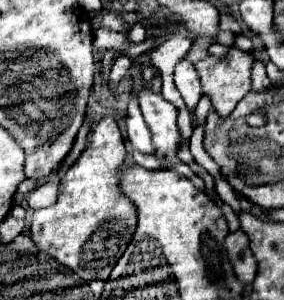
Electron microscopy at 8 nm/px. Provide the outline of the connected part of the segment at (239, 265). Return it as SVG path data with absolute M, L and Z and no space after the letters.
M242 229L230 231L224 239L224 247L226 247L228 259L236 271L236 277L242 283L252 283L254 275L256 275L256 259L250 251L248 235Z

